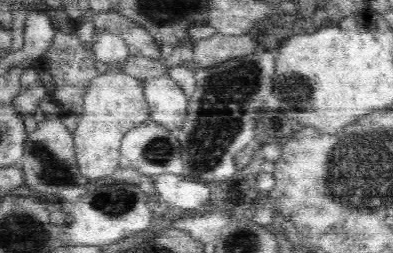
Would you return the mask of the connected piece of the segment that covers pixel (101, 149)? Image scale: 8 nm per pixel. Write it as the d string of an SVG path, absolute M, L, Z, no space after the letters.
M113 69L94 77L83 92L83 112L78 117L72 136L79 171L85 179L93 179L93 185L115 173L115 169L123 164L120 145L127 131L141 123L152 121L144 96L144 81Z

